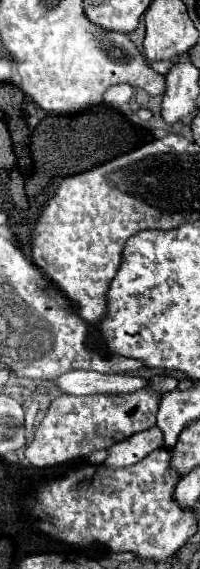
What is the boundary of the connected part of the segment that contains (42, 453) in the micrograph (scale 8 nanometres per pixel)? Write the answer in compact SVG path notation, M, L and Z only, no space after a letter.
M157 375L147 381L145 389L125 395L59 395L49 405L43 421L39 423L31 445L25 449L25 459L33 467L51 467L69 463L93 453L93 449L111 447L117 441L131 437L147 427L155 425L159 401L167 391L177 387L177 379L171 375Z

